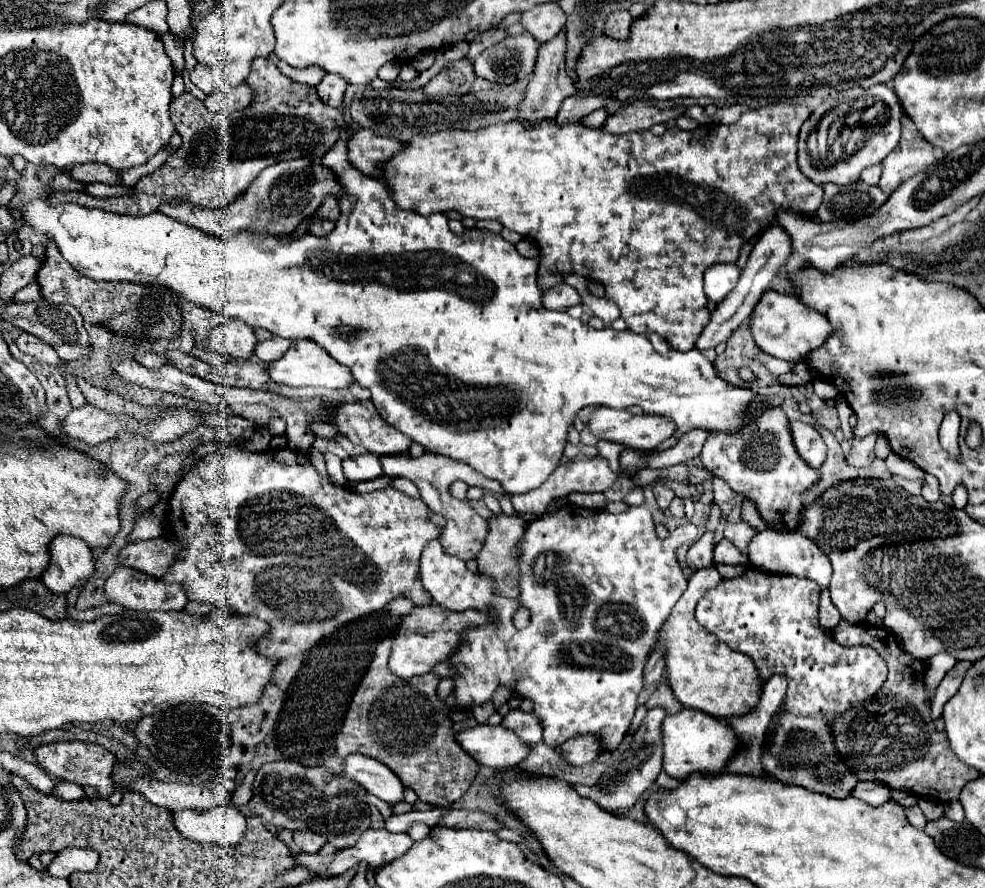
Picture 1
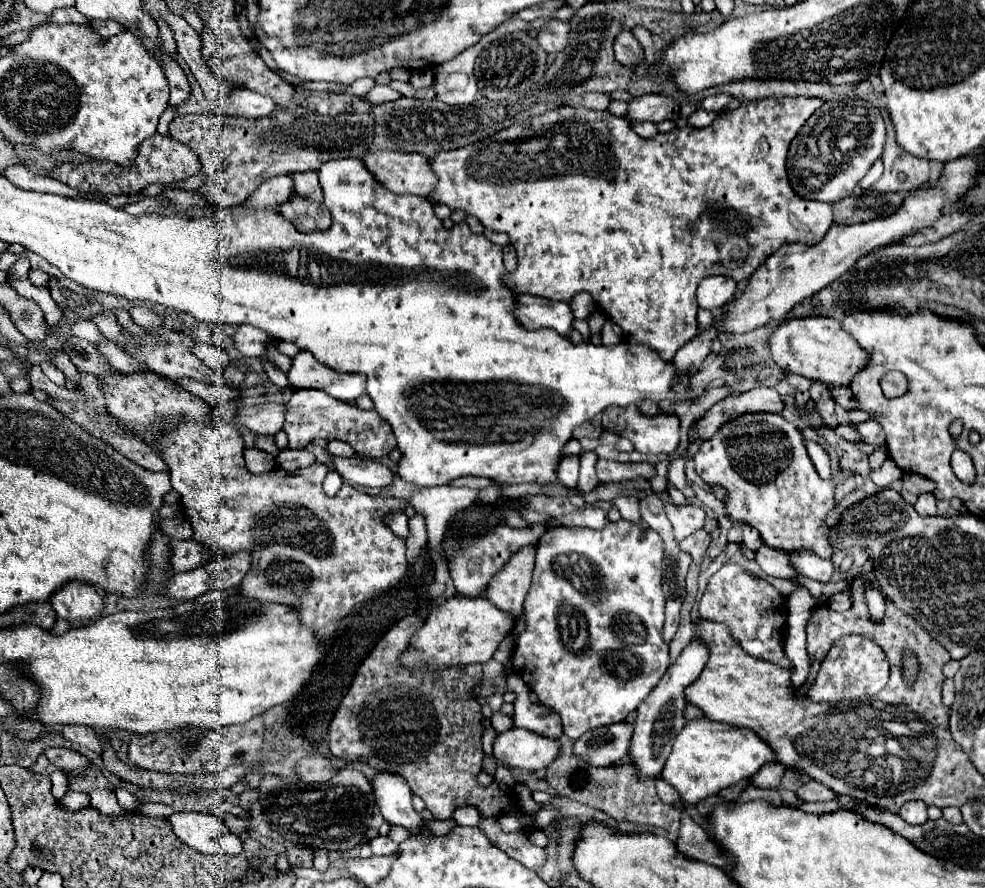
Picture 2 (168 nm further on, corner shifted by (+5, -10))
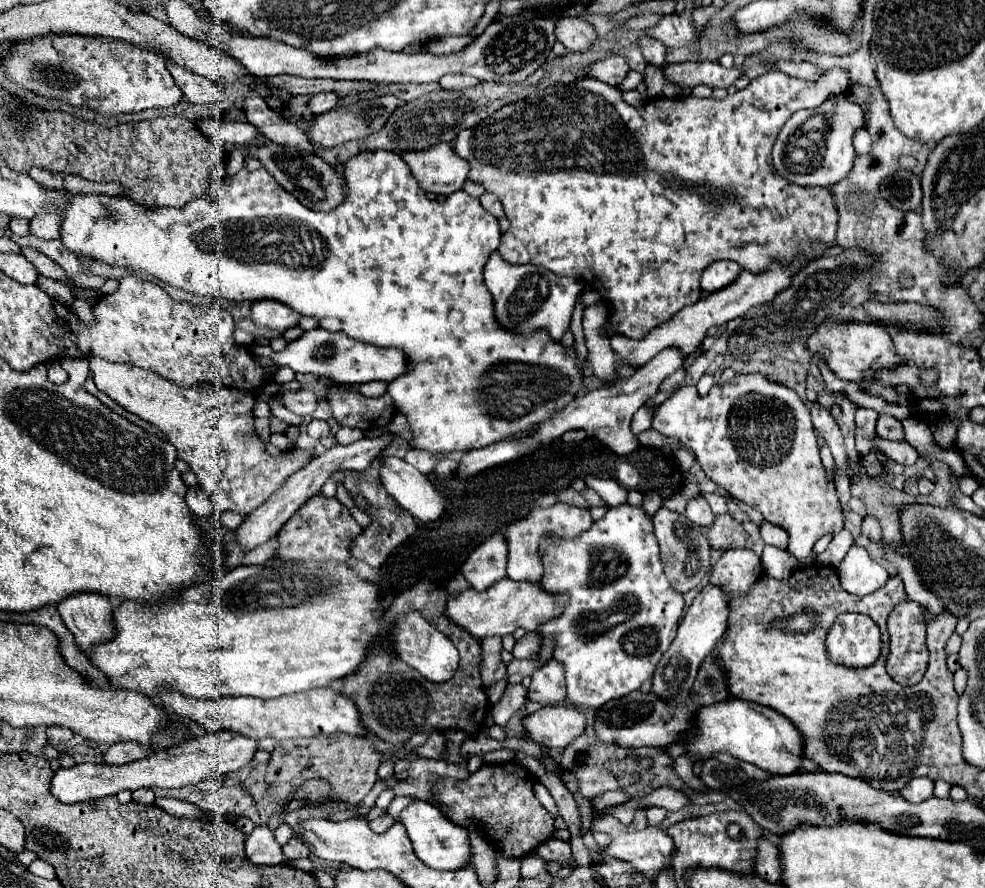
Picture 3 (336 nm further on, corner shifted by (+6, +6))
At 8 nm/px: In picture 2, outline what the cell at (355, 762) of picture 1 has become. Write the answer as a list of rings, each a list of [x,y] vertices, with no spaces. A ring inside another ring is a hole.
[[[377,774],[373,778],[377,806],[389,824],[407,828],[411,834],[425,834],[425,820],[411,806],[411,790],[397,774]]]

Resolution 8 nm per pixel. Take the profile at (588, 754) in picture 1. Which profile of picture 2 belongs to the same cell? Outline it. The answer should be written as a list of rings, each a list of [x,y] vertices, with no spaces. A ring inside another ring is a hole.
[[[619,722],[585,732],[575,742],[575,754],[595,766],[611,766],[629,754],[633,724]]]

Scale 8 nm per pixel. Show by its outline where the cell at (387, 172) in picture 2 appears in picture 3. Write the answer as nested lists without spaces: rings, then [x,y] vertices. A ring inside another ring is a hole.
[[[436,144],[422,152],[398,152],[398,156],[408,164],[412,178],[426,192],[450,196],[466,182],[468,164],[452,152],[450,144]]]

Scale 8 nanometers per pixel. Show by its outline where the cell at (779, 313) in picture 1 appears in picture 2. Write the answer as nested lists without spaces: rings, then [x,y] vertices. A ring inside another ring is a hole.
[[[807,316],[807,318],[789,318],[771,334],[769,352],[775,362],[791,374],[799,374],[811,380],[819,380],[827,386],[849,386],[853,376],[869,364],[869,354],[857,344],[849,332],[843,330],[841,322],[835,318]]]

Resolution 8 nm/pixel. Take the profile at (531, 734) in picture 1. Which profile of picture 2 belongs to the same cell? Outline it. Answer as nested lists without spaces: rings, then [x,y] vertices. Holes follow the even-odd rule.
[[[517,674],[507,676],[507,686],[511,692],[517,694],[515,712],[513,712],[515,726],[535,730],[547,738],[563,736],[563,726],[561,726],[559,714],[541,702],[531,702],[529,700],[531,688],[521,680],[521,676],[517,676]]]

